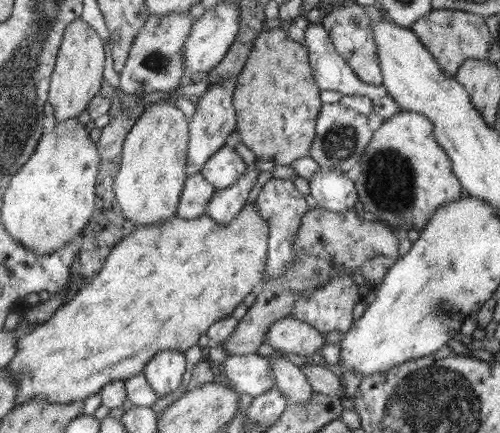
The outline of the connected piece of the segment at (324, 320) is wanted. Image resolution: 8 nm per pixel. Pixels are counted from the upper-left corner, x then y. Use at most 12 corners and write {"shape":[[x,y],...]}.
{"shape":[[336,275],[306,289],[292,316],[318,332],[347,332],[359,288]]}

